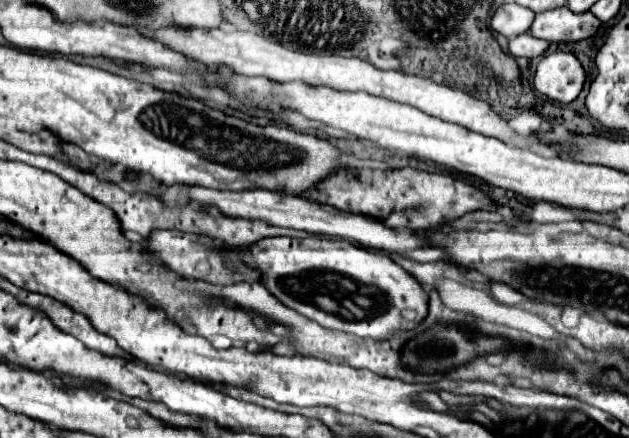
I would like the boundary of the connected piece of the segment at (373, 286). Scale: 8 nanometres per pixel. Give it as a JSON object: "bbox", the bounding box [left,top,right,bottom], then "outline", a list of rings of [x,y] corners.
{"bbox":[245,236,427,338],"outline":[[[307,236],[303,240],[297,240],[297,238],[263,238],[255,244],[251,244],[247,250],[245,250],[245,264],[253,264],[253,268],[257,268],[257,272],[261,272],[261,284],[265,284],[265,288],[279,300],[283,302],[285,306],[297,310],[299,314],[303,314],[305,318],[317,322],[319,326],[323,328],[329,328],[329,330],[341,330],[341,332],[351,332],[351,334],[357,334],[357,336],[365,336],[365,338],[389,338],[391,334],[399,332],[399,330],[409,330],[409,328],[415,328],[427,314],[427,294],[423,292],[423,288],[419,286],[419,282],[407,274],[401,266],[397,266],[387,254],[381,254],[381,252],[371,252],[371,250],[365,250],[365,248],[359,248],[347,240],[329,240],[329,238],[317,238],[317,236]]]}

